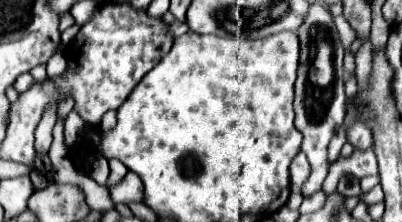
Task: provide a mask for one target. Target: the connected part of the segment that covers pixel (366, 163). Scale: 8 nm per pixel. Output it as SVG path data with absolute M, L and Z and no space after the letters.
M372 148L368 150L354 150L354 154L350 158L340 156L332 166L330 172L324 180L324 192L332 194L336 192L336 182L342 176L356 176L356 178L364 178L364 176L378 176L378 160Z

